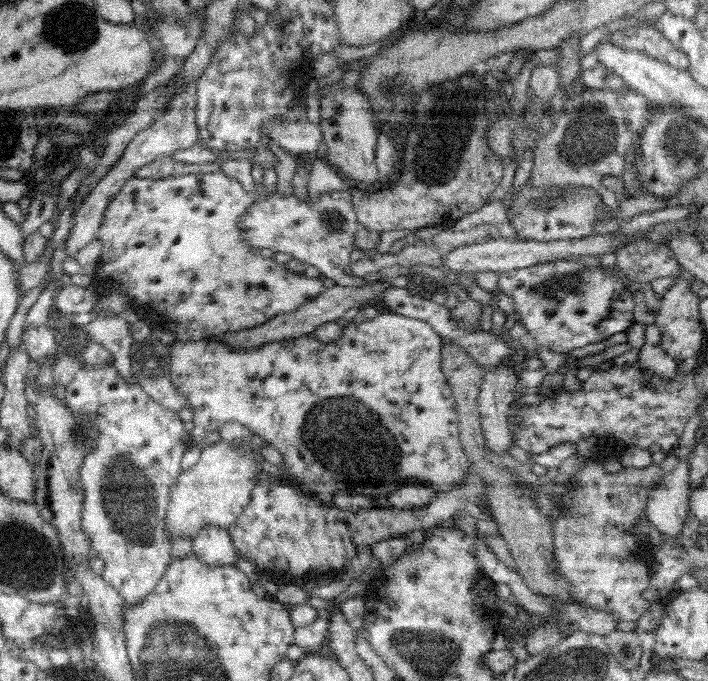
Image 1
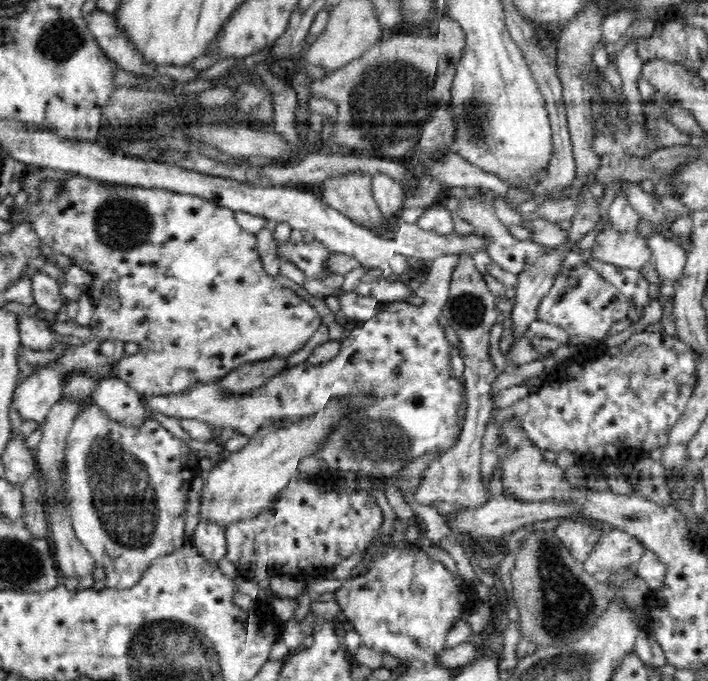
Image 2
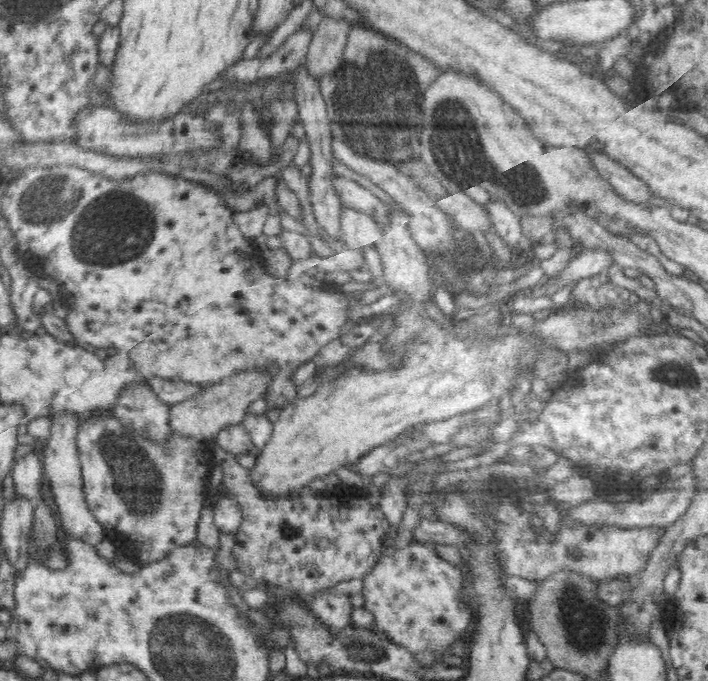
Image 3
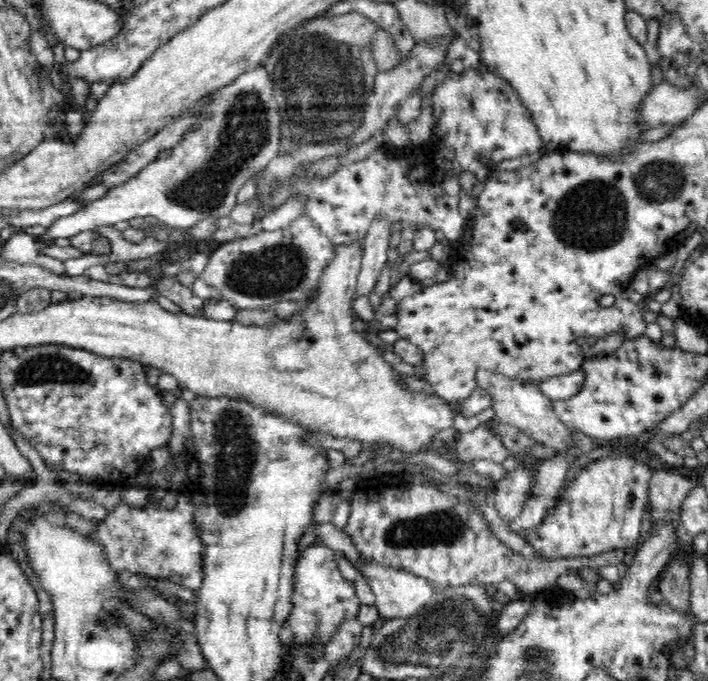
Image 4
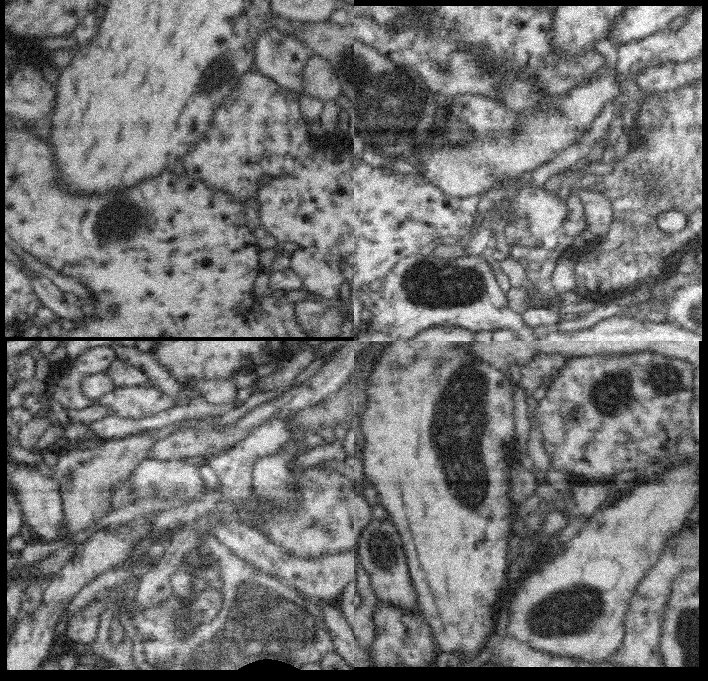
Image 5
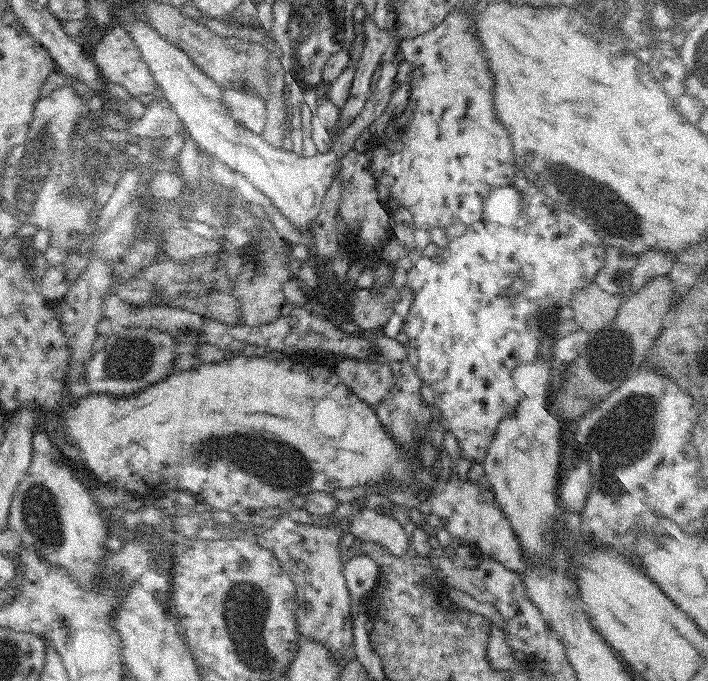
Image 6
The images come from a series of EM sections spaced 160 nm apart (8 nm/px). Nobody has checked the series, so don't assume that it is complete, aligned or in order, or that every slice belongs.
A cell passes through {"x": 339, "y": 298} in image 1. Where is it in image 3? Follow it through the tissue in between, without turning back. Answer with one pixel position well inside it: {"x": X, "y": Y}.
{"x": 224, "y": 404}

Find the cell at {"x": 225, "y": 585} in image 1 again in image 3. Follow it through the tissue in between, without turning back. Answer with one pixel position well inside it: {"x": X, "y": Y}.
{"x": 174, "y": 622}

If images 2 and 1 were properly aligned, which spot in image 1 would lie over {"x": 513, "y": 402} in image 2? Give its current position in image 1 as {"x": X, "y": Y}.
{"x": 494, "y": 414}

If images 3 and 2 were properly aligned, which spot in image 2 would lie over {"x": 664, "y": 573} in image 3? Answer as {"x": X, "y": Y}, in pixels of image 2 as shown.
{"x": 642, "y": 560}

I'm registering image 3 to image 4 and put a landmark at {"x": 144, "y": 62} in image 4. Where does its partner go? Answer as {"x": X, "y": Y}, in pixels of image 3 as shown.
{"x": 556, "y": 66}

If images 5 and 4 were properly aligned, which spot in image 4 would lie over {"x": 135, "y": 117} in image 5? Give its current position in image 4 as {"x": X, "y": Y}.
{"x": 587, "y": 117}

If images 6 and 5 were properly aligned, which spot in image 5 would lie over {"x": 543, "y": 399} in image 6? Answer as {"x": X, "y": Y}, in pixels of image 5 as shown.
{"x": 399, "y": 141}

